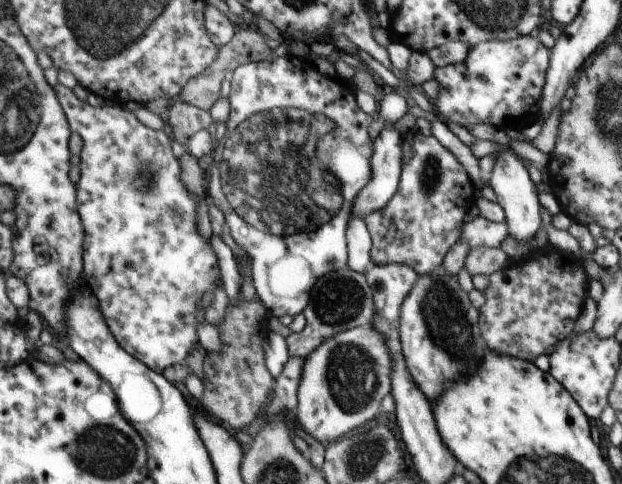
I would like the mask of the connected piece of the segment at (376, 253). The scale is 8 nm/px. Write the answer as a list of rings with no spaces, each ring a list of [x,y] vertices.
[[[409,130],[407,134],[403,134],[401,148],[403,148],[403,160],[401,160],[401,178],[397,192],[385,204],[383,210],[375,210],[363,216],[371,236],[371,264],[403,264],[413,268],[417,274],[425,276],[431,274],[437,266],[441,266],[449,248],[459,242],[465,216],[475,202],[473,186],[463,166],[433,136],[423,136],[417,130]]]

